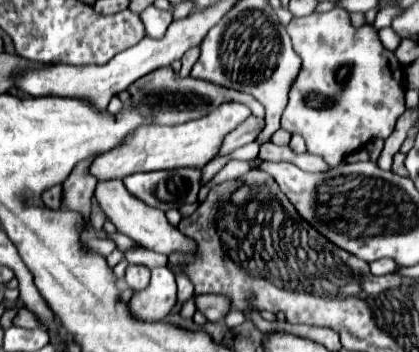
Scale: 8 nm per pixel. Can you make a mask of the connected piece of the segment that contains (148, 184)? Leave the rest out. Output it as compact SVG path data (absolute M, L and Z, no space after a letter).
M181 167L173 171L135 173L123 179L125 187L143 203L169 211L195 203L201 189L201 169Z

